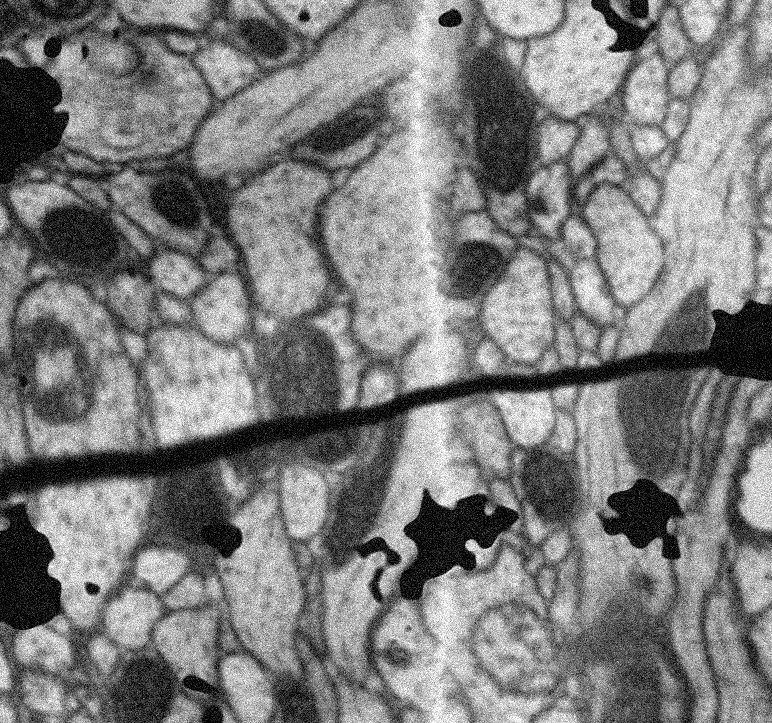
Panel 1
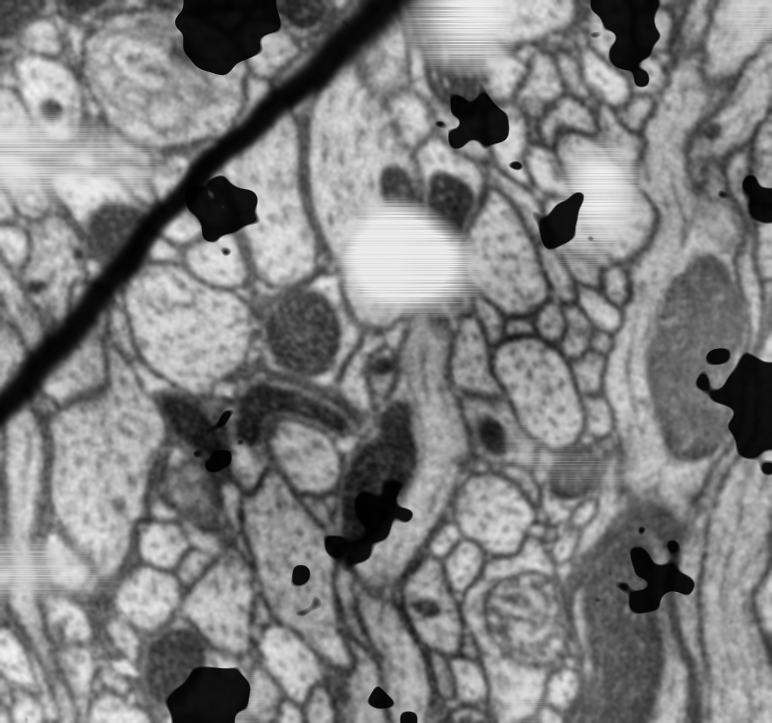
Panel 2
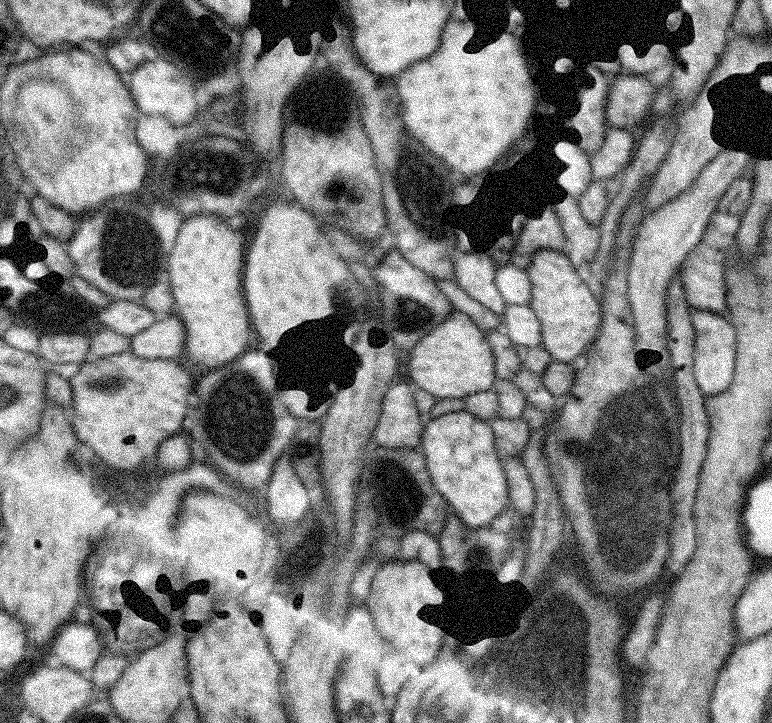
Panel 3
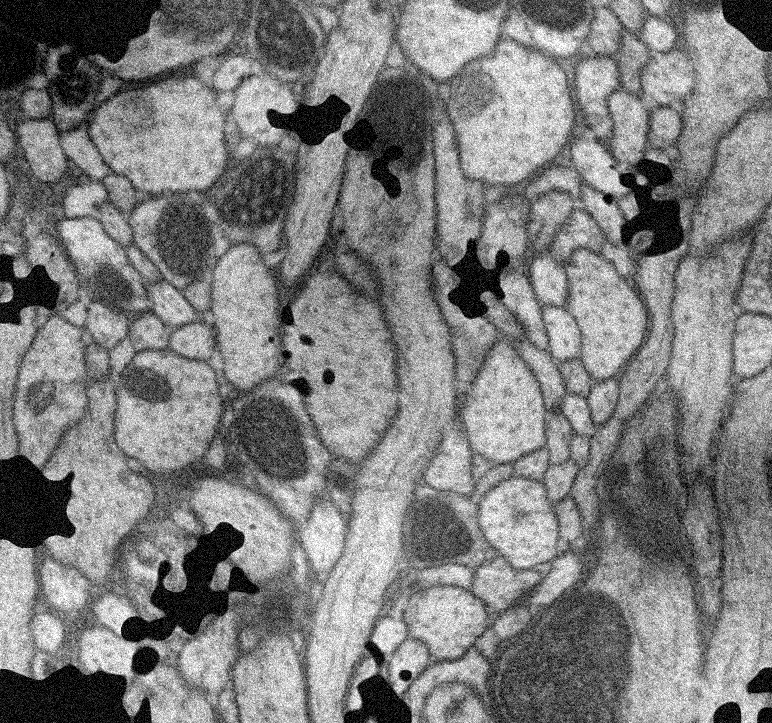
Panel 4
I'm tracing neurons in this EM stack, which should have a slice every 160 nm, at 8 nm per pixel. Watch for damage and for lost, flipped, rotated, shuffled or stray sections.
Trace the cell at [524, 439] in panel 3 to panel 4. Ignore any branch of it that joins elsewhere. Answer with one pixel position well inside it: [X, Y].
[560, 478]

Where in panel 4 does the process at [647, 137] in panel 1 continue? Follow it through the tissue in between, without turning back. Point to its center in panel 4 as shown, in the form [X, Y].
[595, 164]

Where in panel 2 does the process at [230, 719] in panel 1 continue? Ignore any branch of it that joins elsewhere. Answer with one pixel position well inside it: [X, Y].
[264, 698]

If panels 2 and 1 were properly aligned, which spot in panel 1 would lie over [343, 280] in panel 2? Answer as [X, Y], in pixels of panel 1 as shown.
[345, 328]

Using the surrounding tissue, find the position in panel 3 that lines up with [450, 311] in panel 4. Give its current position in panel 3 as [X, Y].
[407, 290]

